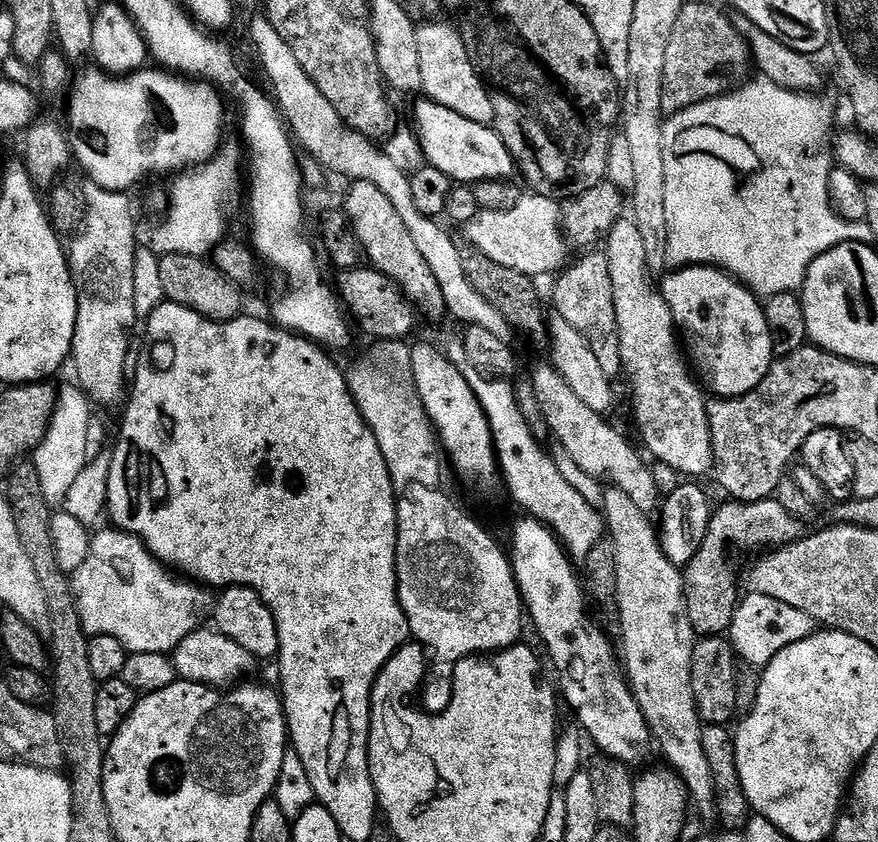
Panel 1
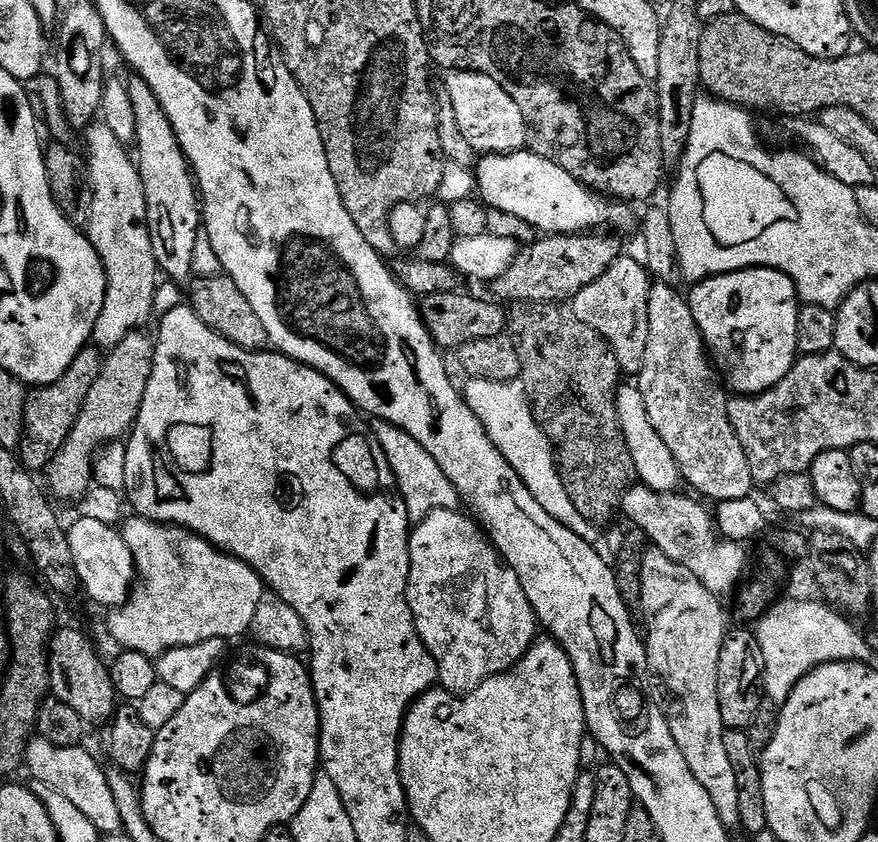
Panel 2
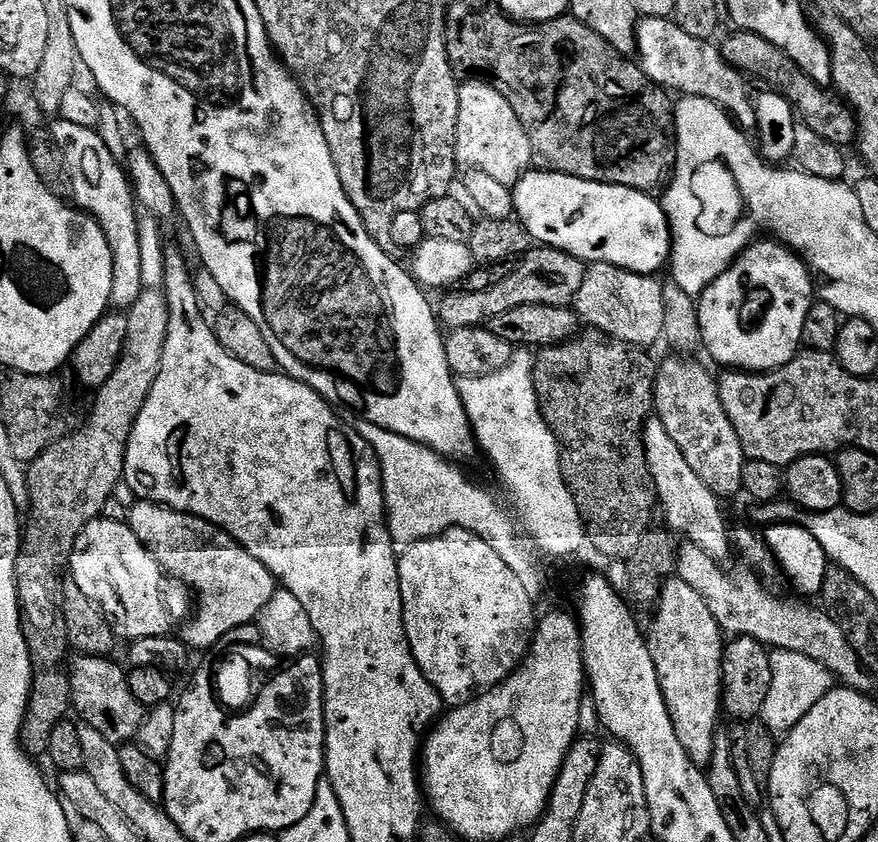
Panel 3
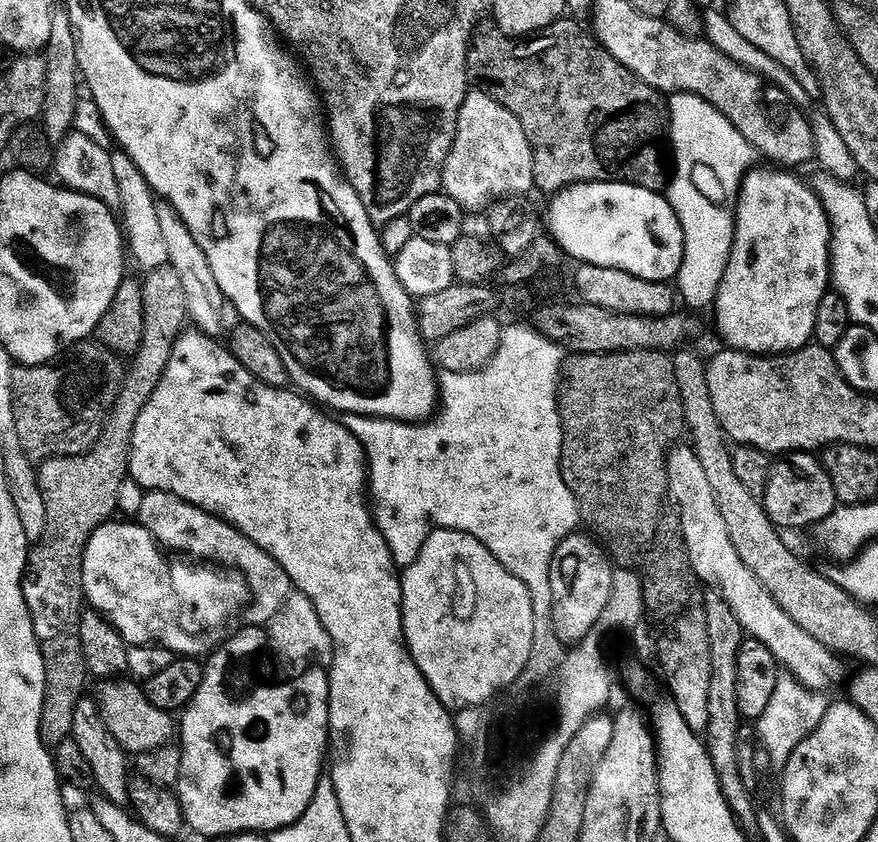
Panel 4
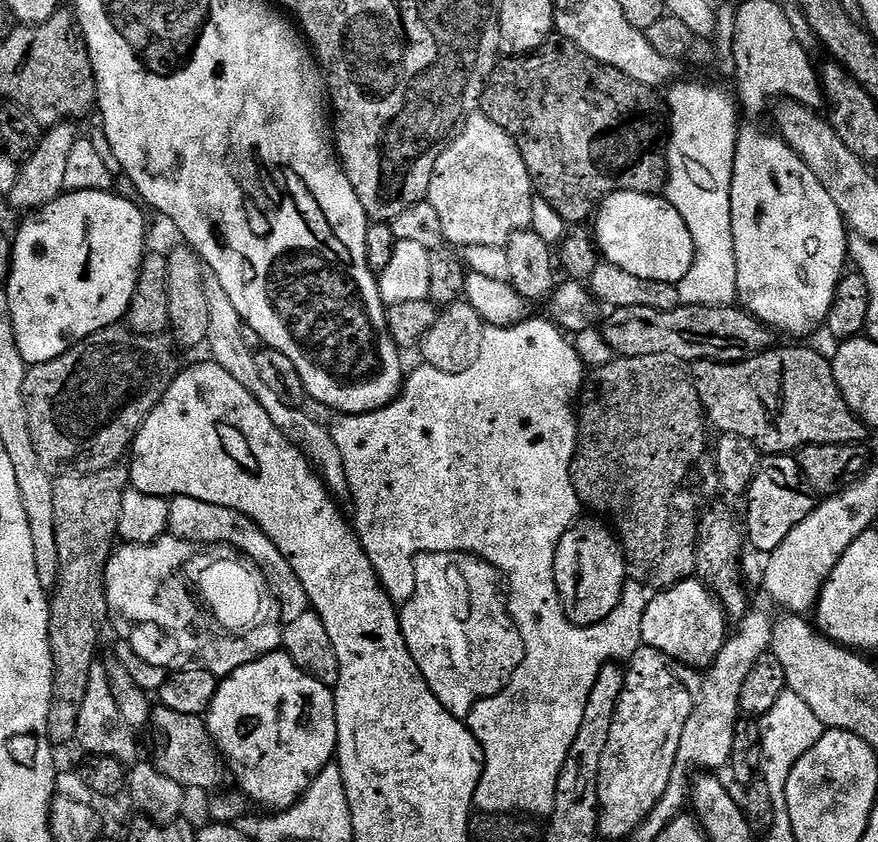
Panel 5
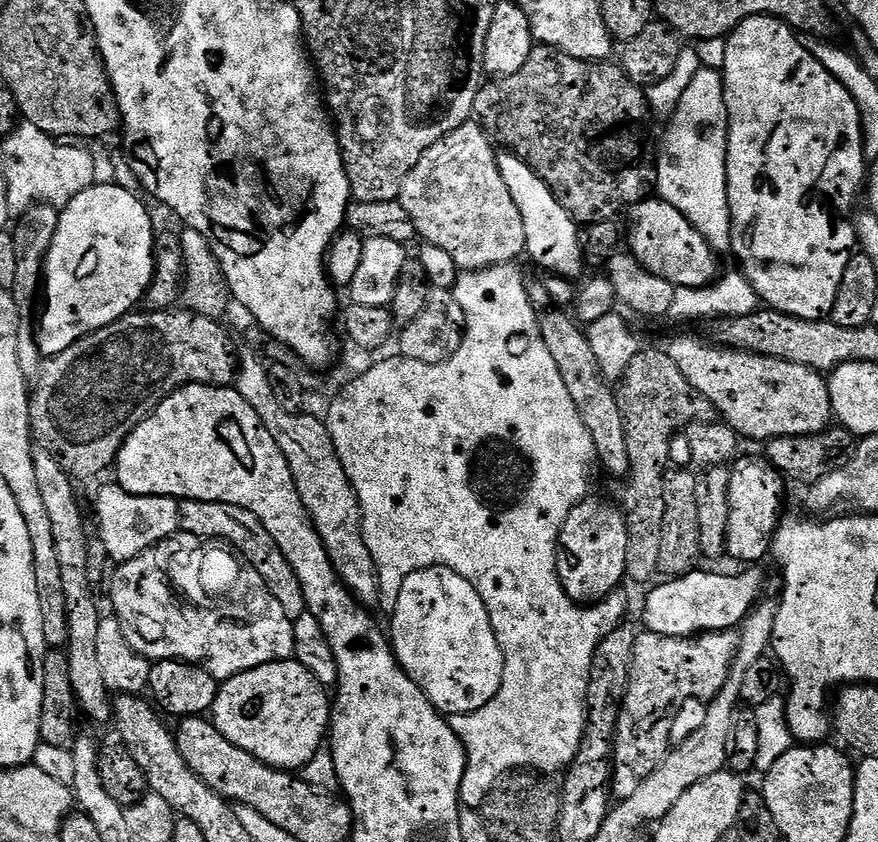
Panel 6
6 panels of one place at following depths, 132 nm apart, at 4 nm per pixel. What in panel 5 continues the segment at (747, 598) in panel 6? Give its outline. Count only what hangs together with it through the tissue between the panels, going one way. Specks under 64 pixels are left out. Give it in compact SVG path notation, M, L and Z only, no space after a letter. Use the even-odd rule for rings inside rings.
M699 579L684 580L653 593L642 618L643 645L667 654L697 670L707 670L716 661L728 637L727 616L719 600Z

